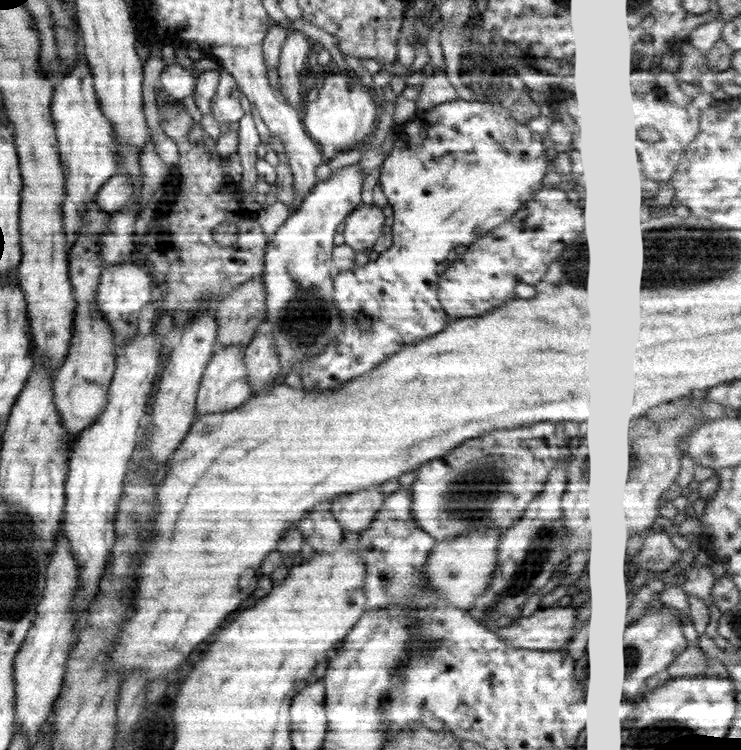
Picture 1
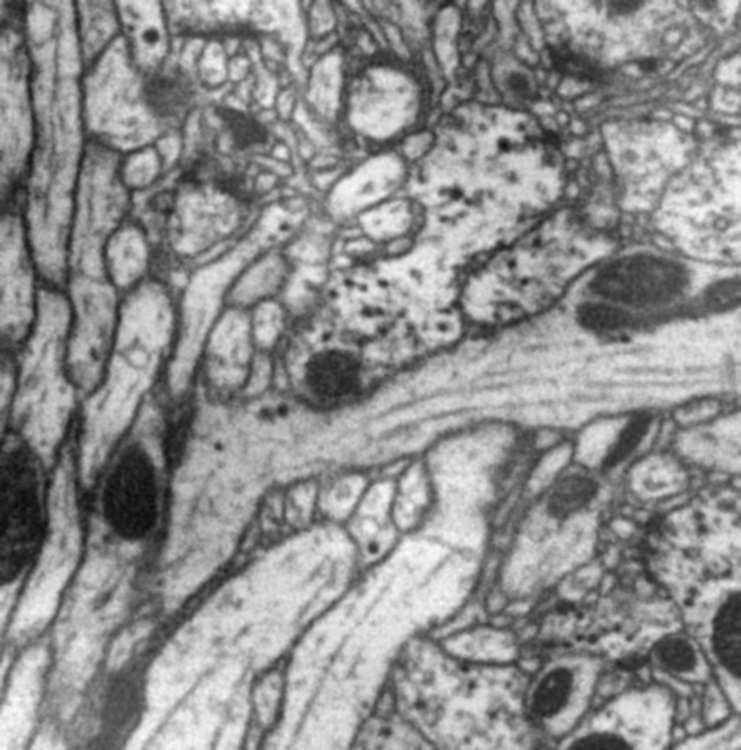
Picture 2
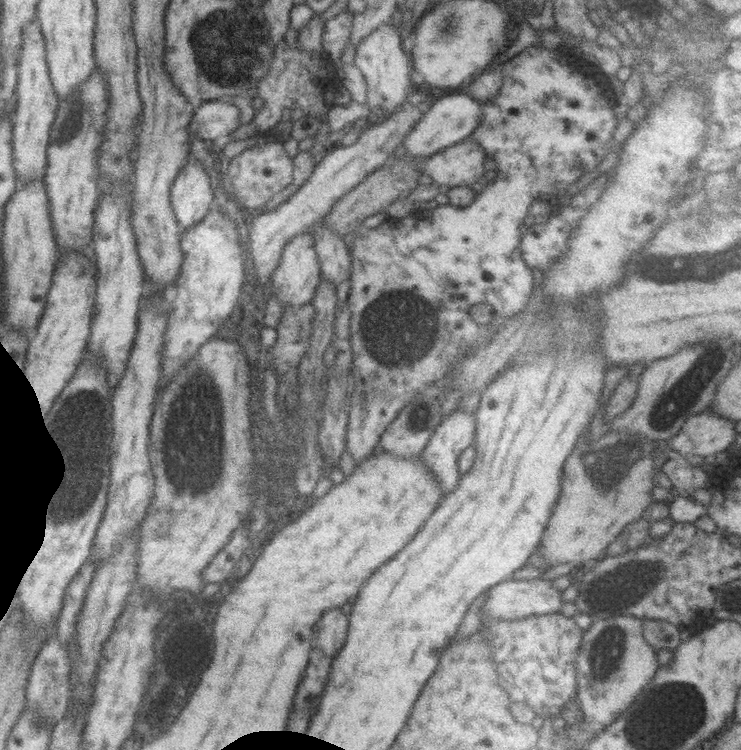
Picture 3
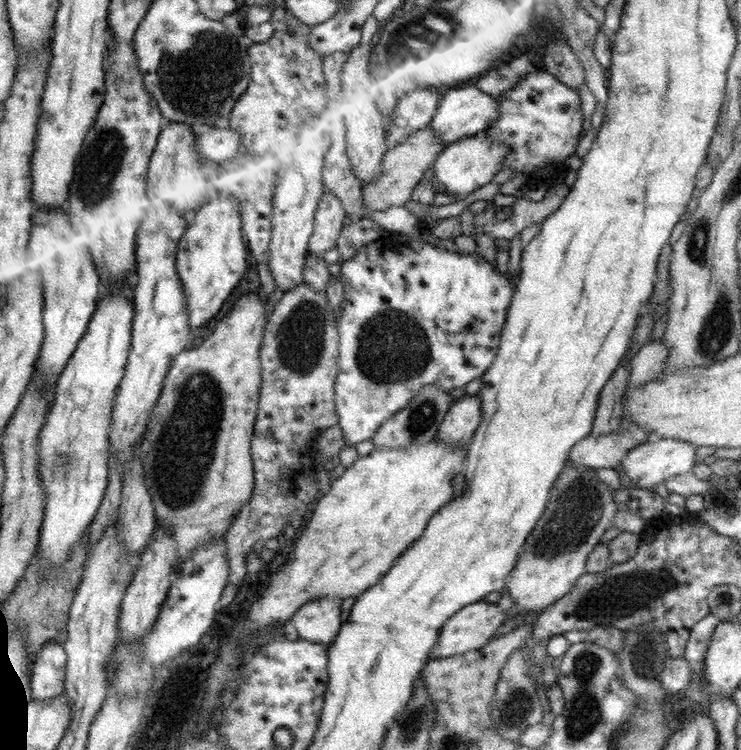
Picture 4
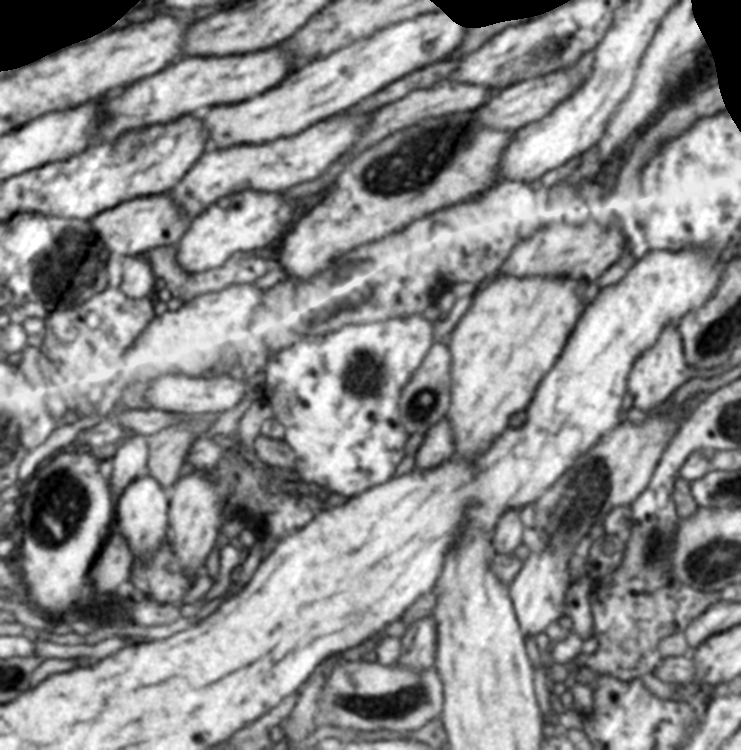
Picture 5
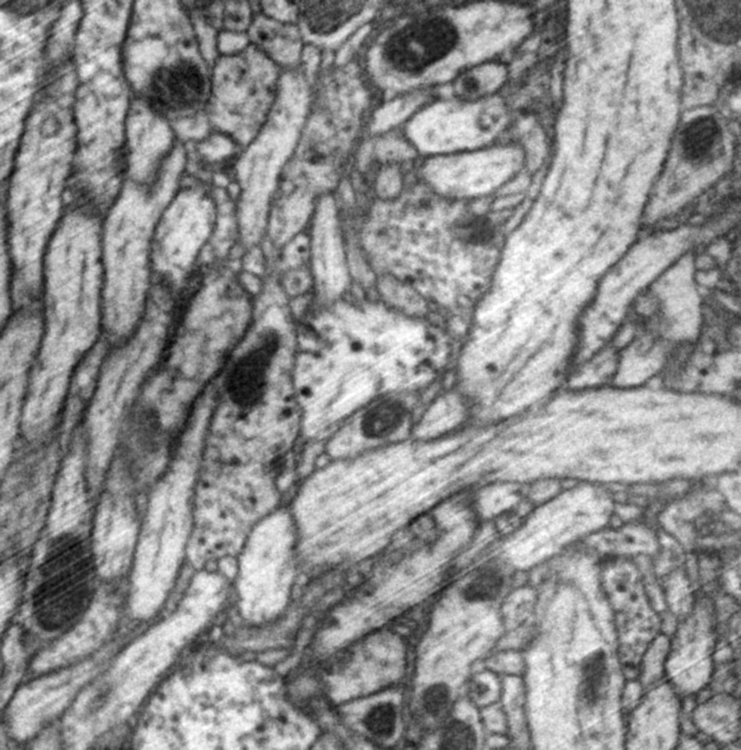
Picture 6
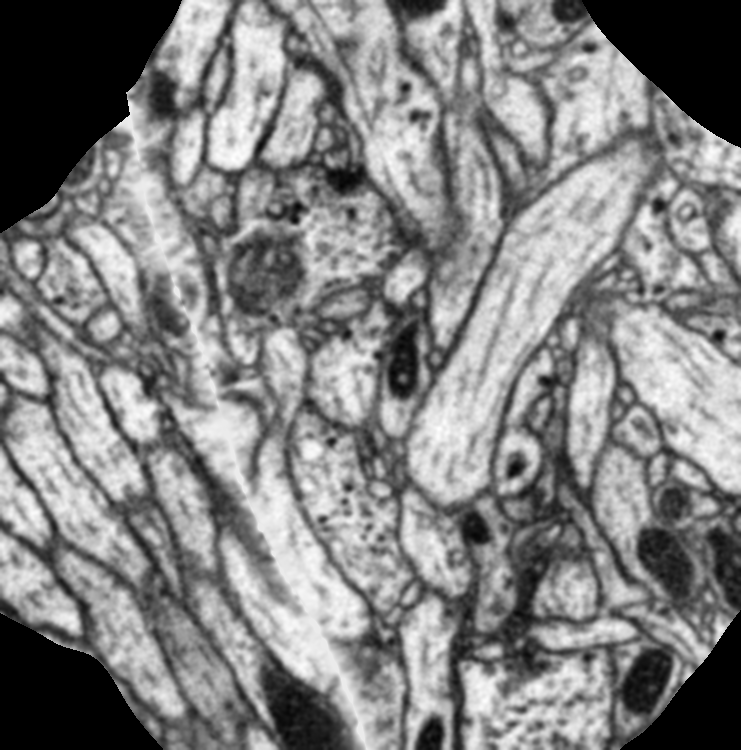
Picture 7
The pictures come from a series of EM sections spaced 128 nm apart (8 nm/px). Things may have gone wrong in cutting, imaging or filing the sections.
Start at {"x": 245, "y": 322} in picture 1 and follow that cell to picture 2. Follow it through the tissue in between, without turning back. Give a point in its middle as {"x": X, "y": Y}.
{"x": 264, "y": 279}

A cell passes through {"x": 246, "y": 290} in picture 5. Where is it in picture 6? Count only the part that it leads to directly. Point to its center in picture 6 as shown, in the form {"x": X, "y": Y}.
{"x": 257, "y": 170}

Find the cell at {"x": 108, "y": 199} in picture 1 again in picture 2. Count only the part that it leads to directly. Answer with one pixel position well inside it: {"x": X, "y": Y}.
{"x": 140, "y": 169}

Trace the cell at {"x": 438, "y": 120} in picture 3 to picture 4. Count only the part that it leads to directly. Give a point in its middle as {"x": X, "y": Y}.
{"x": 463, "y": 111}

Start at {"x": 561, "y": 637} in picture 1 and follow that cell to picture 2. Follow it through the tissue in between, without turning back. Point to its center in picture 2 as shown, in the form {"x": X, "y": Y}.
{"x": 487, "y": 644}

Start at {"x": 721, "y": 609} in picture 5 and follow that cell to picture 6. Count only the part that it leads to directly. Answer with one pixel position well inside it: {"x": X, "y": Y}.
{"x": 651, "y": 669}

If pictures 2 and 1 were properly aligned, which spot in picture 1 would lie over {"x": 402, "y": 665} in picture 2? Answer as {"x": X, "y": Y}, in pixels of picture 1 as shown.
{"x": 437, "y": 661}

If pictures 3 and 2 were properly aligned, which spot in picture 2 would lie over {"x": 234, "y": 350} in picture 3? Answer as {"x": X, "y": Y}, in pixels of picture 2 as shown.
{"x": 171, "y": 397}

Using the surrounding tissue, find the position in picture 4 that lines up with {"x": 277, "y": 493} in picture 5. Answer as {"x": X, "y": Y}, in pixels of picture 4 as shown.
{"x": 486, "y": 238}

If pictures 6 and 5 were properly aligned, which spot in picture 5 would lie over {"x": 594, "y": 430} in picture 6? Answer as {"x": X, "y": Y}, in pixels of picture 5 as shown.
{"x": 465, "y": 616}

